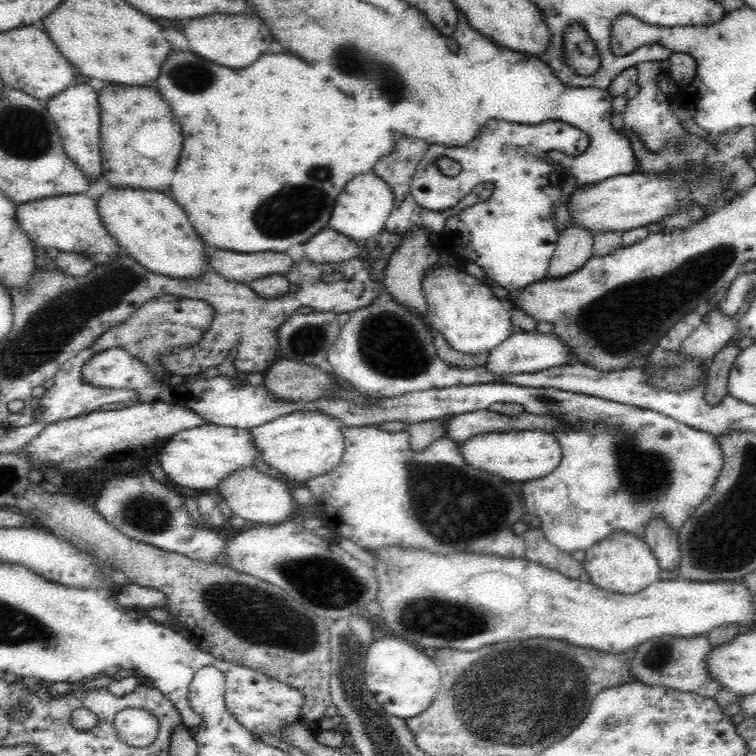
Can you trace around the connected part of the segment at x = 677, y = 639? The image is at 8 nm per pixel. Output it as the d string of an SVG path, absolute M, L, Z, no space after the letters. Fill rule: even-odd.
M660 636L640 644L632 660L632 672L637 681L648 686L668 687L680 693L694 693L714 698L723 687L708 673L707 656L712 650L707 636Z

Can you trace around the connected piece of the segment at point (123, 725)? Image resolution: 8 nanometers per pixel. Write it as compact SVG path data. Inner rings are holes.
M124 709L113 720L118 738L130 746L144 748L156 740L158 719L146 709Z

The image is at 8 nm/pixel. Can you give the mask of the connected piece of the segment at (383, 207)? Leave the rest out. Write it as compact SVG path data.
M376 173L354 178L337 197L327 226L357 242L377 237L385 230L384 226L394 207L394 200L392 189Z

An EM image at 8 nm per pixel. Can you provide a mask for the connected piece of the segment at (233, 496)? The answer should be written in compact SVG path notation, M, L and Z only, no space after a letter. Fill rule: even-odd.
M257 465L236 470L228 478L224 478L216 486L215 491L226 499L233 516L244 518L248 522L275 525L296 518L299 513L299 508L292 499L286 483L258 471Z

